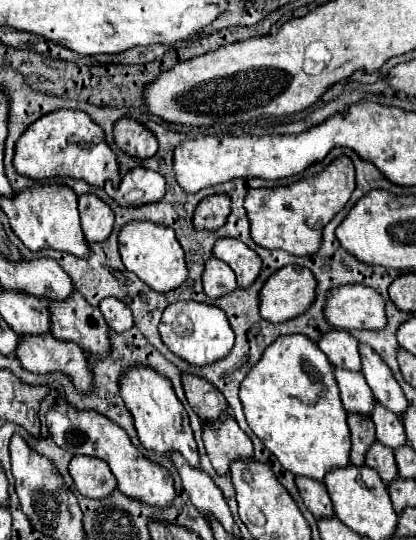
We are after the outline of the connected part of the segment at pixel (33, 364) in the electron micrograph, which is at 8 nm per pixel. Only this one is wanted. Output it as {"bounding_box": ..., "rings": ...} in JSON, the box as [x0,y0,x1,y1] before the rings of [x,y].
{"bounding_box":[16,335,94,393],"rings":[[[40,335],[40,337],[22,337],[20,345],[16,349],[16,355],[24,369],[36,375],[48,375],[48,373],[64,373],[72,379],[78,393],[92,393],[94,389],[94,373],[86,361],[86,355],[78,349],[78,345],[56,341],[52,335]]]}

